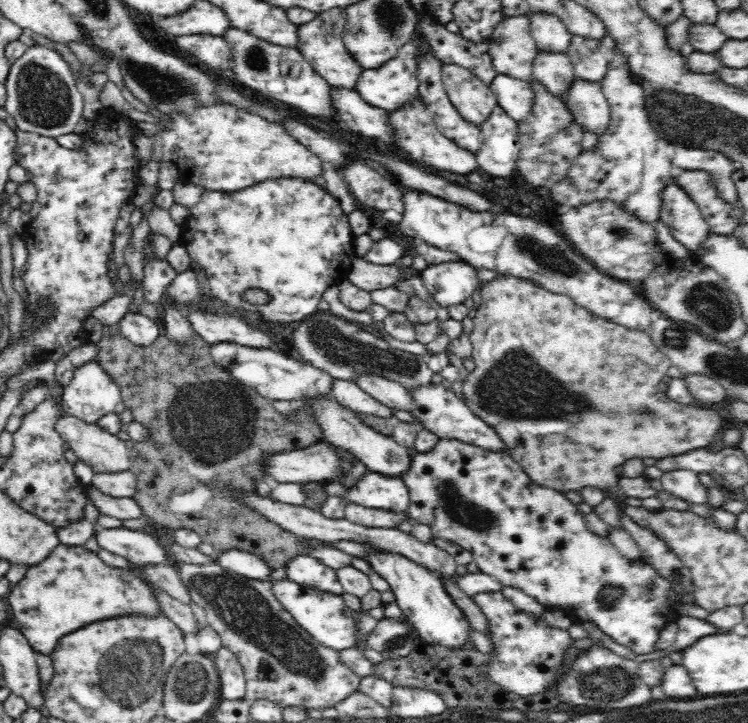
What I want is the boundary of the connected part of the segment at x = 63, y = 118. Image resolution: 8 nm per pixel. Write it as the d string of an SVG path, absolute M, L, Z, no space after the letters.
M36 42L27 46L25 53L11 64L5 87L7 101L4 108L9 113L15 128L24 132L36 132L52 138L75 132L83 112L82 95L80 95L76 87L70 67L56 50Z

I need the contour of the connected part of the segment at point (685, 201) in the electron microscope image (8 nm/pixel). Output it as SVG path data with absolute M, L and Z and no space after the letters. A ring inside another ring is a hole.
M677 170L666 180L659 192L660 219L668 224L672 235L684 242L691 254L696 254L697 242L708 232L697 204L679 184Z

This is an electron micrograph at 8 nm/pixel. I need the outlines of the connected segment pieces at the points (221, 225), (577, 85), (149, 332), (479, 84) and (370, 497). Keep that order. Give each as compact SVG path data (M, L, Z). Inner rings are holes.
M286 176L286 178L266 178L258 184L254 183L252 186L242 188L242 190L232 191L214 191L204 190L198 204L195 204L190 209L190 215L184 224L181 225L181 241L180 244L188 252L190 256L191 264L194 264L198 272L204 271L206 274L206 280L210 285L210 298L219 302L221 306L229 308L229 310L235 310L235 312L250 312L250 314L256 314L262 322L272 322L272 324L286 324L286 322L294 322L300 320L306 315L311 315L314 312L318 312L318 303L322 298L325 290L328 290L330 286L336 286L344 281L350 272L351 264L355 258L353 252L353 232L350 226L350 221L346 212L340 207L340 202L336 200L327 188L322 188L320 184L315 184L313 180L303 178L303 176ZM244 287L258 287L262 288L270 294L272 294L272 302L268 306L250 306L239 299L238 293Z
M576 80L568 92L569 106L573 106L572 115L582 132L596 137L609 134L613 126L613 108L607 102L601 85L596 82Z
M125 314L120 320L121 335L136 346L148 348L160 338L160 326L141 314Z
M458 64L441 66L441 81L457 112L469 122L482 124L497 98L477 76Z
M369 472L348 490L348 500L360 506L405 514L410 506L410 495L404 479Z

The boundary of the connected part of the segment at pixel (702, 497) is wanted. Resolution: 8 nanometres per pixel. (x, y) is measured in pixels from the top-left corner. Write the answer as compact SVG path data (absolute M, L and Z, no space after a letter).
M669 470L660 476L660 484L664 490L682 498L689 504L710 504L708 486L702 484L699 474L692 470Z

